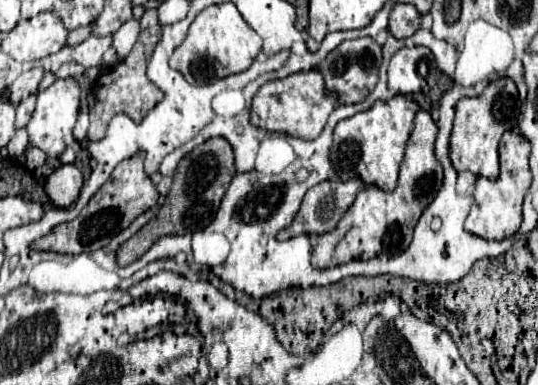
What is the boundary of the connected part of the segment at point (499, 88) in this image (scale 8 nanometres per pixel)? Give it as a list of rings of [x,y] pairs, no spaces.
[[[500,78],[500,80],[494,80],[494,82],[490,82],[488,84],[488,88],[480,94],[480,96],[476,96],[476,98],[462,98],[460,102],[458,102],[458,106],[456,106],[456,120],[454,120],[454,130],[452,130],[452,138],[450,138],[450,158],[452,158],[452,164],[454,164],[454,168],[458,170],[458,172],[464,172],[464,170],[468,170],[468,172],[472,172],[474,176],[486,176],[486,178],[498,178],[498,172],[500,172],[500,164],[498,164],[498,142],[500,142],[500,138],[502,138],[502,134],[506,132],[506,128],[510,126],[510,120],[514,118],[514,124],[516,124],[516,118],[518,118],[518,114],[520,114],[520,100],[518,100],[518,90],[516,90],[516,84],[510,80],[510,78]]]

